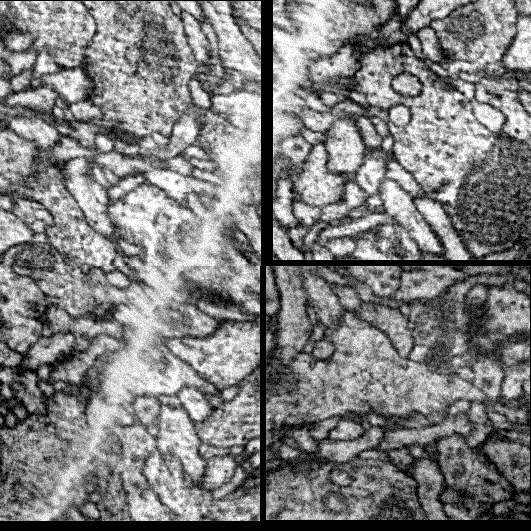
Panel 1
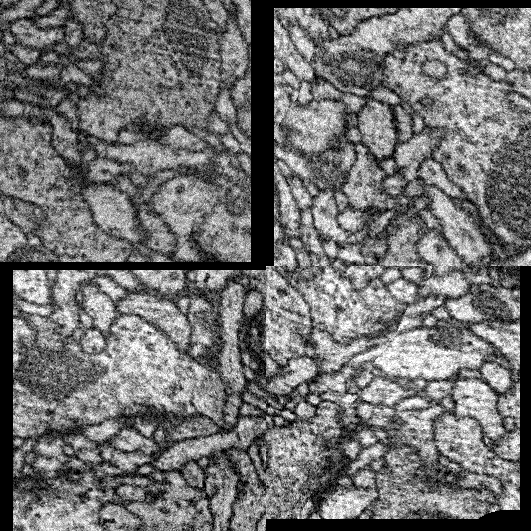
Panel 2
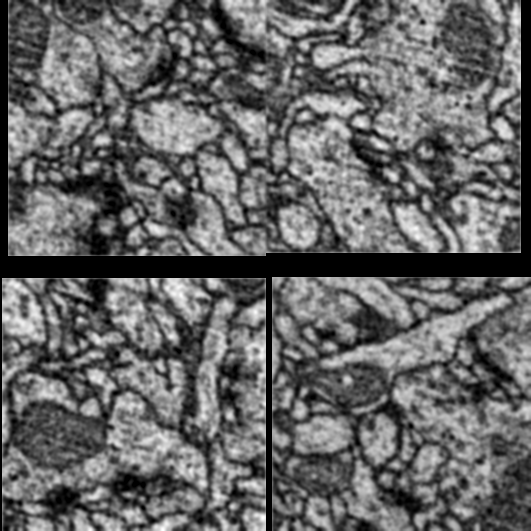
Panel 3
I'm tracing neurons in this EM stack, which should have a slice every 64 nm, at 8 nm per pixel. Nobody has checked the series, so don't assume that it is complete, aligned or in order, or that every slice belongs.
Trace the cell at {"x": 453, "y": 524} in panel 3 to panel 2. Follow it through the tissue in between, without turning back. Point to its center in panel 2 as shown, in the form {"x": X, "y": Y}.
{"x": 432, "y": 171}

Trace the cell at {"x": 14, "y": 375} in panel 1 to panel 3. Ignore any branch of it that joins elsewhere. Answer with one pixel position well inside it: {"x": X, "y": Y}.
{"x": 92, "y": 169}

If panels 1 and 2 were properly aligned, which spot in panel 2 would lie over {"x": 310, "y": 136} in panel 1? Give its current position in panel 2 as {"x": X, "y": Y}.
{"x": 345, "y": 128}

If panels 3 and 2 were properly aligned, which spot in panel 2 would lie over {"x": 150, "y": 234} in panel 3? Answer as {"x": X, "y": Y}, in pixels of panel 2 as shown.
{"x": 388, "y": 447}

